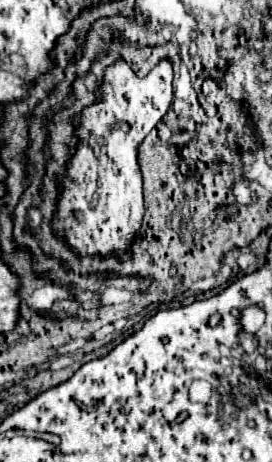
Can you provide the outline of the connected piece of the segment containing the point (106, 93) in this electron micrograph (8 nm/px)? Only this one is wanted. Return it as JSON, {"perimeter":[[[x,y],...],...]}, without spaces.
{"perimeter":[[[118,58],[110,68],[104,68],[104,82],[98,88],[98,98],[94,104],[84,108],[74,118],[74,136],[78,138],[78,146],[74,156],[68,160],[66,184],[62,184],[62,208],[58,208],[58,216],[54,216],[52,230],[54,234],[70,246],[76,256],[114,256],[114,254],[130,254],[130,246],[136,240],[144,204],[142,204],[142,176],[138,166],[138,146],[144,136],[156,126],[158,120],[168,112],[172,104],[172,64],[168,60],[160,62],[148,78],[138,78],[124,58]]]}

